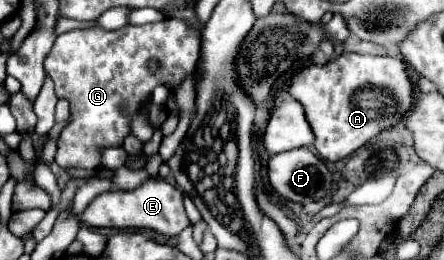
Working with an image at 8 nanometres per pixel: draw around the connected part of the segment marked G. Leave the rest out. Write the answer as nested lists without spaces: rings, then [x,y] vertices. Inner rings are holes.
[[[165,18],[161,22],[145,24],[145,26],[123,26],[119,30],[71,30],[65,32],[67,38],[67,100],[71,102],[73,120],[63,128],[59,136],[59,148],[55,154],[55,162],[61,168],[99,168],[99,152],[107,146],[121,146],[123,138],[129,136],[129,120],[123,116],[123,108],[139,110],[139,104],[151,94],[155,84],[171,84],[175,86],[176,102],[180,111],[179,123],[173,134],[165,136],[159,146],[159,154],[163,162],[167,162],[185,139],[191,118],[195,113],[195,64],[199,58],[199,34],[193,32],[187,24],[177,18]],[[155,60],[157,70],[149,68],[149,62]]]

